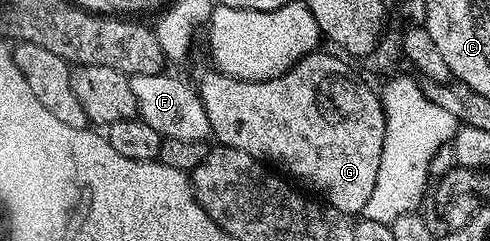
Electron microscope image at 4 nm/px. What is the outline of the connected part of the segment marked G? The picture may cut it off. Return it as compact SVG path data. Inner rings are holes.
M316 49L310 55L306 55L301 61L297 61L284 75L278 75L272 79L262 79L261 81L234 79L228 75L222 75L220 71L208 69L208 71L200 73L197 90L201 97L201 105L205 105L205 117L209 117L211 135L214 138L219 138L216 140L222 146L241 149L241 153L249 153L254 159L278 169L284 176L290 177L292 180L300 179L300 181L295 181L302 184L304 188L312 187L312 189L307 189L314 192L320 200L325 201L328 207L336 207L344 215L355 217L365 209L365 201L369 201L369 197L373 194L373 189L377 185L377 169L381 169L381 149L385 145L385 113L383 112L382 98L377 94L376 88L374 91L369 84L362 83L351 72L350 65L346 63L348 60L346 58L343 59L338 59L335 55L326 55L323 49Z

